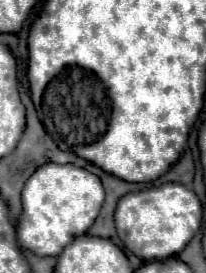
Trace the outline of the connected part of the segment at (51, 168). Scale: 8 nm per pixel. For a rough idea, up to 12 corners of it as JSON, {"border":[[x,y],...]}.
{"border":[[73,164],[23,188],[17,242],[59,256],[87,234],[105,190]]}

